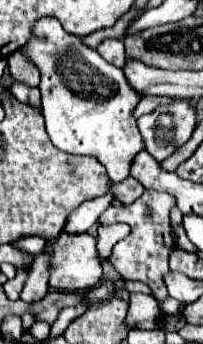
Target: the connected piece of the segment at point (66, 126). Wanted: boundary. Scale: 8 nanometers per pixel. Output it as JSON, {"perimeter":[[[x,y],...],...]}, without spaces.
{"perimeter":[[[40,18],[34,26],[34,38],[22,48],[22,52],[42,72],[42,112],[52,144],[68,154],[84,154],[96,158],[100,164],[106,166],[110,180],[122,182],[130,174],[130,162],[136,158],[138,152],[146,150],[142,146],[142,134],[138,130],[138,124],[132,116],[134,106],[138,106],[142,96],[138,96],[136,90],[126,82],[126,74],[122,74],[122,68],[110,66],[96,54],[96,50],[82,44],[78,36],[66,34],[56,18]]]}

